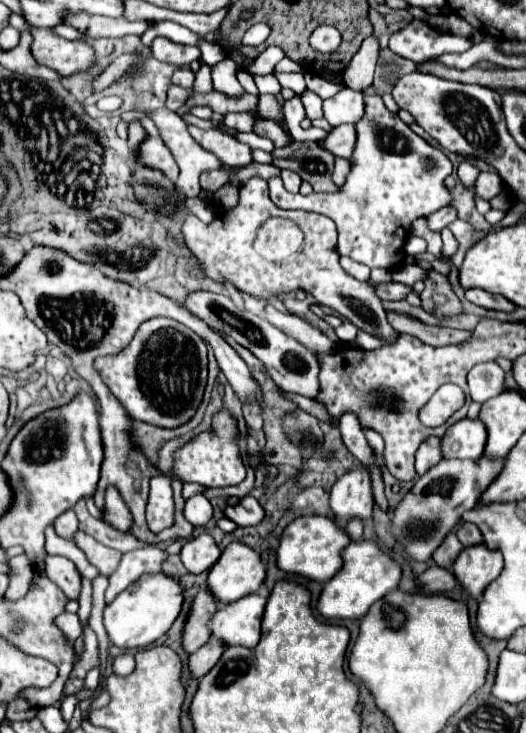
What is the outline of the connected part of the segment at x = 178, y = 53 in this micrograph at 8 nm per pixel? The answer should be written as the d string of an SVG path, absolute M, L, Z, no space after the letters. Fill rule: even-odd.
M156 37L152 41L154 57L174 65L188 65L194 59L200 59L200 49L196 45L182 45L168 37Z

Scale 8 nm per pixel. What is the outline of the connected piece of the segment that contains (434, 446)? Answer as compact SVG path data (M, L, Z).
M428 437L422 441L422 445L416 451L416 473L422 475L426 469L436 465L440 461L440 439L438 437Z

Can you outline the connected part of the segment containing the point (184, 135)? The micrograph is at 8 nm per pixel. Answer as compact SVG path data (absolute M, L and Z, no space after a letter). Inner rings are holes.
M170 109L150 111L150 117L154 119L154 123L160 131L160 137L170 147L170 151L180 167L180 177L178 177L176 185L180 189L184 189L184 193L188 197L198 197L200 173L210 171L210 169L222 169L224 163L214 153L210 155L204 147L200 147L196 141L192 141L190 133L184 129L184 121Z

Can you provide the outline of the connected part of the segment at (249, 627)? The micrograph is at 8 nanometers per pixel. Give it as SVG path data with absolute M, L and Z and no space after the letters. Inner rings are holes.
M258 593L242 597L232 605L218 605L216 615L208 623L212 637L228 647L240 645L254 649L260 641L260 621L264 605L266 597Z

